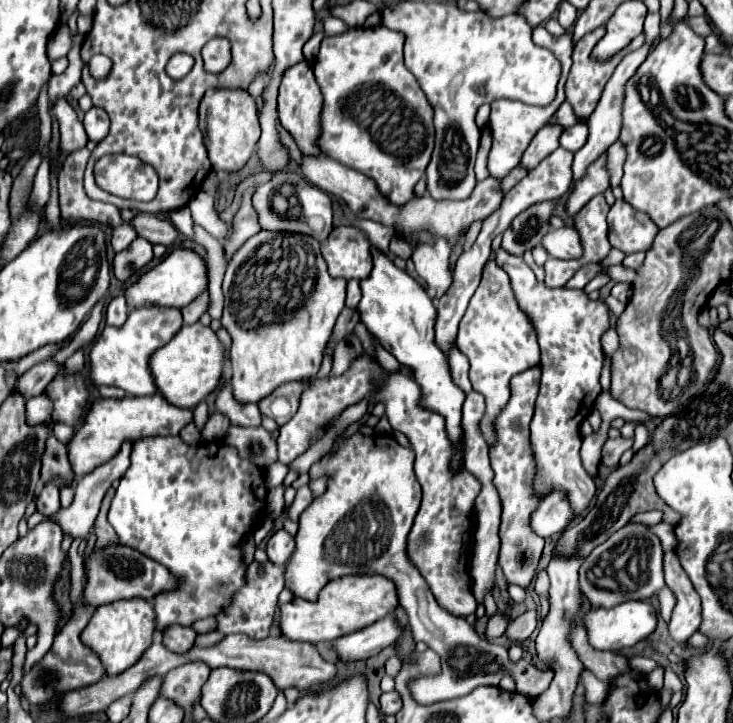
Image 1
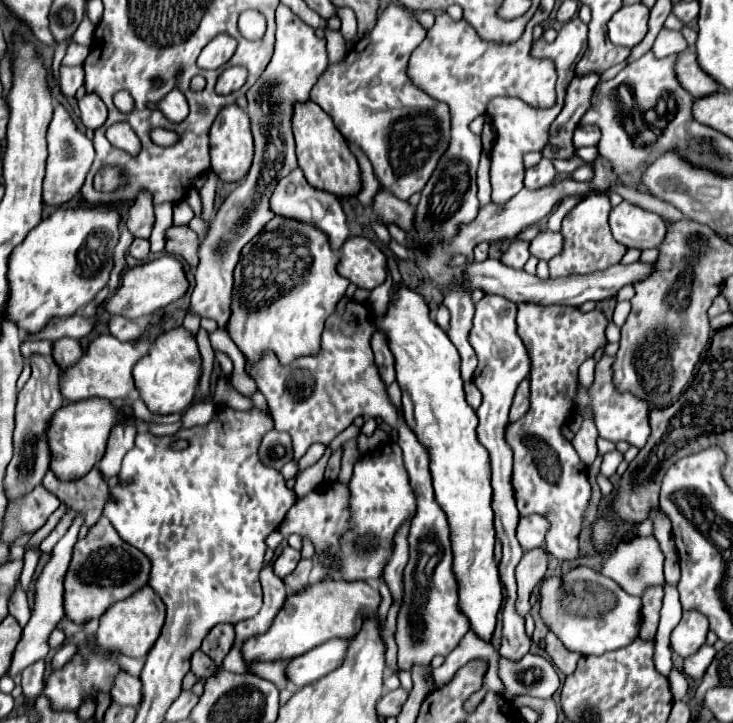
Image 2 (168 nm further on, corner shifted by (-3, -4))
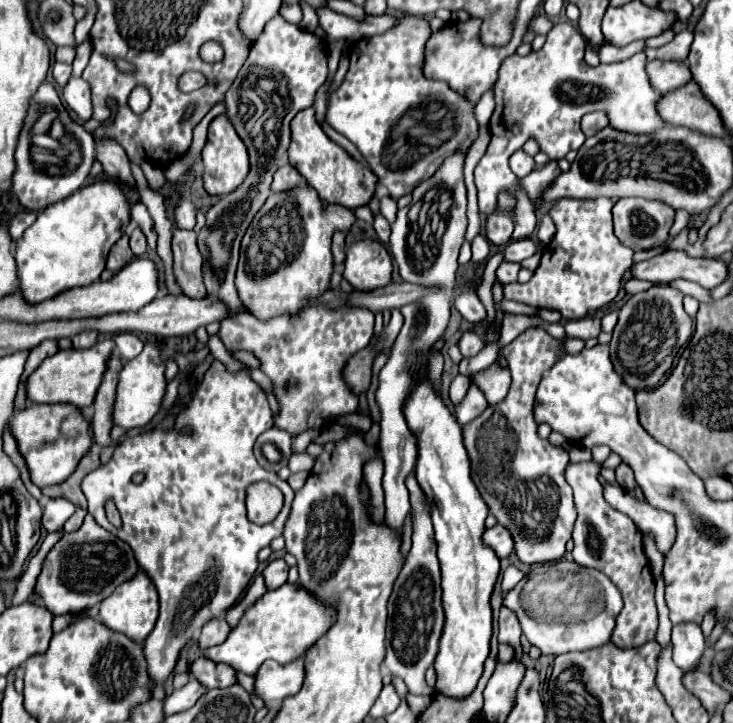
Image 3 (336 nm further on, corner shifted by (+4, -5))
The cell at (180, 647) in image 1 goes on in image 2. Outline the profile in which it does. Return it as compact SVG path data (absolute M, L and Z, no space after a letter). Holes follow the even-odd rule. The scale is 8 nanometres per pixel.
M195 650L191 656L191 670L201 676L207 678L211 674L215 674L215 664L211 664L211 660L207 660L207 656L201 650Z

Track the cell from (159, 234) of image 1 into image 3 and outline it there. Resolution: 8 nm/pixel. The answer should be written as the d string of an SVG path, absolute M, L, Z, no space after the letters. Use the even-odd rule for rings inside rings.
M174 229L172 251L174 251L174 275L184 295L192 299L206 297L206 287L202 281L202 257L196 245L196 233Z

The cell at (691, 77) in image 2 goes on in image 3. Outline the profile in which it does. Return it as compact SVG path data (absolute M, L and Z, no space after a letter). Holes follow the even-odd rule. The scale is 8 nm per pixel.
M648 61L646 73L658 93L668 93L668 89L676 89L676 85L692 79L686 65L676 65L676 61Z

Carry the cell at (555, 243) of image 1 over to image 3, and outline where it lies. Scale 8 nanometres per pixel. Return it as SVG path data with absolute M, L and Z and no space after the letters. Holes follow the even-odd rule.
M510 241L504 249L502 249L502 255L504 255L504 261L510 261L510 263L522 263L524 259L532 257L536 253L536 245L532 245L532 241Z

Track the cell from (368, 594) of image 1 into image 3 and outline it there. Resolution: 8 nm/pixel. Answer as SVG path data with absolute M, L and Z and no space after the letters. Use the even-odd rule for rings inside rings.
M286 583L274 591L266 591L254 605L244 611L244 617L230 631L228 639L222 645L214 645L212 649L200 649L200 655L216 663L228 663L240 673L254 675L268 659L286 665L302 657L304 649L318 641L334 619L336 617L332 607L318 603L310 593L304 593L298 583Z

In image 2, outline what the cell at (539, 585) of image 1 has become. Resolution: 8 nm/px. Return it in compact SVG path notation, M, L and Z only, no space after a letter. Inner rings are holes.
M549 632L549 634L545 636L545 640L547 640L547 654L549 654L551 662L555 664L555 668L559 668L563 674L571 674L571 670L577 668L577 662L579 662L581 656L575 654L575 652L569 652L569 650L559 642L559 638L555 638L553 632Z

